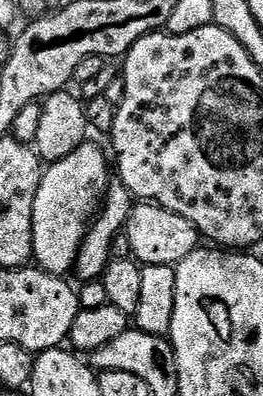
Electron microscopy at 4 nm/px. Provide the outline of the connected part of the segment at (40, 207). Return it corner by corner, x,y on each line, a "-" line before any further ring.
84,141
72,154
52,161
40,175
33,206
33,258
44,272
63,276
72,271
84,235
106,199
111,166
108,155
92,142

